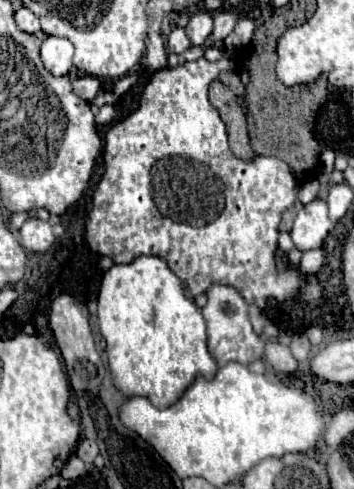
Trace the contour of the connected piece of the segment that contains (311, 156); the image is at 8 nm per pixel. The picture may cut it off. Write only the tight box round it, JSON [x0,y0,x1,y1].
[244,34,328,178]

